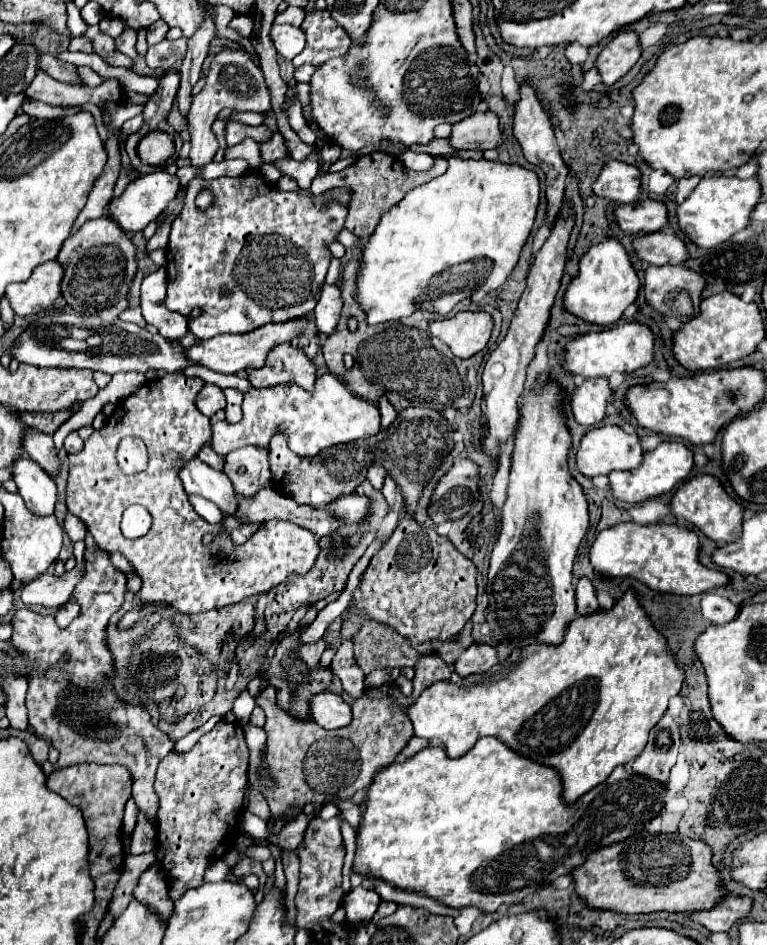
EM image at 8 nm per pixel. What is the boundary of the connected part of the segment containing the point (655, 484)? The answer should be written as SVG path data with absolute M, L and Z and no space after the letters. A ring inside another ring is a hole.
M664 441L654 451L644 453L644 463L632 471L612 471L610 485L614 497L626 503L640 503L644 499L672 491L678 483L686 481L694 467L694 453L682 441Z

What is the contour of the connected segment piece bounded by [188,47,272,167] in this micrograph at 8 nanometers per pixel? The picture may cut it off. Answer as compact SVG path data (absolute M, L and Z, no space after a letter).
M224 47L220 53L214 55L210 69L206 73L206 87L192 99L192 107L188 113L190 135L192 135L190 161L196 167L202 167L208 161L212 161L212 157L219 149L216 137L210 131L210 127L212 127L218 111L222 111L222 109L256 111L256 113L272 111L272 97L270 97L270 89L266 85L262 69L258 65L254 65L244 51L236 51L232 47Z

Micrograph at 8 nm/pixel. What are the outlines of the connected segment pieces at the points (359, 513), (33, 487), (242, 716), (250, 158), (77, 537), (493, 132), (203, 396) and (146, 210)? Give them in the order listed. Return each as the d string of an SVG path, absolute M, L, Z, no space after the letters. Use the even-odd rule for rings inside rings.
M344 495L336 503L328 507L332 513L336 513L342 519L348 519L352 523L360 523L370 515L370 499L366 495Z
M20 459L16 461L12 475L18 485L18 493L22 495L32 513L40 517L54 515L56 483L40 469L40 465L30 459Z
M244 689L238 697L236 697L236 701L234 701L234 715L236 715L236 721L240 723L240 725L246 725L248 723L248 717L250 717L250 713L252 713L252 709L256 707L256 703L254 703L254 699L252 699L252 695L248 693L248 689Z
M246 138L238 145L233 146L233 156L232 149L228 148L224 158L244 159L251 169L256 169L263 164L259 147L260 145L252 138Z
M72 513L66 515L64 529L66 529L66 533L70 535L72 541L84 541L84 537L86 537L86 525L84 525L84 521L80 521L80 517L76 517Z
M492 111L474 113L464 121L452 127L452 135L448 139L456 149L496 149L502 145L504 137L498 127L498 117Z
M206 383L200 391L200 395L196 397L196 407L206 415L206 417L212 417L216 411L224 409L226 407L226 397L224 397L224 391L218 387L218 385L212 385L212 383Z
M158 171L158 173L150 173L142 179L134 179L126 191L118 197L118 199L112 199L112 203L108 205L108 215L128 233L136 233L136 231L142 231L150 221L154 221L166 207L168 203L176 197L180 189L180 179L172 173L166 173L166 171Z

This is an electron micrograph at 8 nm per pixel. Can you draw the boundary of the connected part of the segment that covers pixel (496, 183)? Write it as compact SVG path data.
M450 157L448 159L448 171L440 177L434 177L432 181L412 189L406 193L406 197L400 201L400 205L394 205L390 211L384 213L384 217L380 219L380 225L376 227L376 231L370 235L368 243L364 245L364 259L362 259L362 269L358 273L358 303L362 305L362 309L368 315L368 323L376 325L376 323L384 323L384 321L394 321L394 319L402 319L412 315L416 309L434 309L440 315L446 315L448 311L452 311L452 307L462 301L468 299L474 291L496 291L498 287L502 287L506 283L506 279L512 275L514 267L518 265L518 257L522 253L522 247L528 241L528 235L532 231L534 219L536 219L536 211L538 211L538 195L540 195L540 179L534 171L524 169L520 165L506 165L500 161L488 161L488 159L460 159L460 157Z

